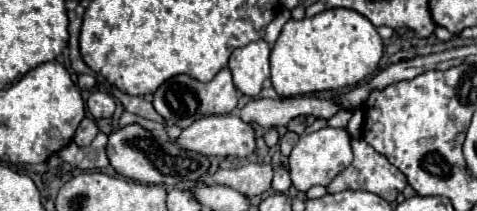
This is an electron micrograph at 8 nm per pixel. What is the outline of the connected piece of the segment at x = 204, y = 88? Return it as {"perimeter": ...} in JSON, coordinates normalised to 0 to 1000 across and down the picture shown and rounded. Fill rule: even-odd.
{"perimeter":[[[465,322],[444,389],[415,389],[390,351],[365,360],[356,379],[348,379],[327,436],[323,436],[323,512],[327,531],[356,588],[369,588],[377,607],[394,607],[403,578],[419,569],[423,550],[440,550],[440,540],[482,540],[491,531],[495,493],[499,493],[499,427],[486,389],[486,351],[478,322]]]}

